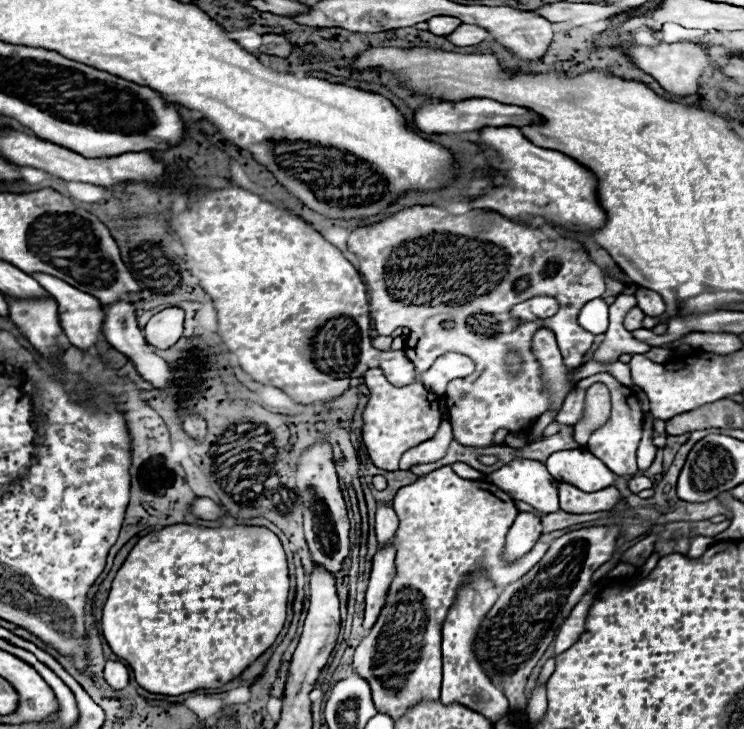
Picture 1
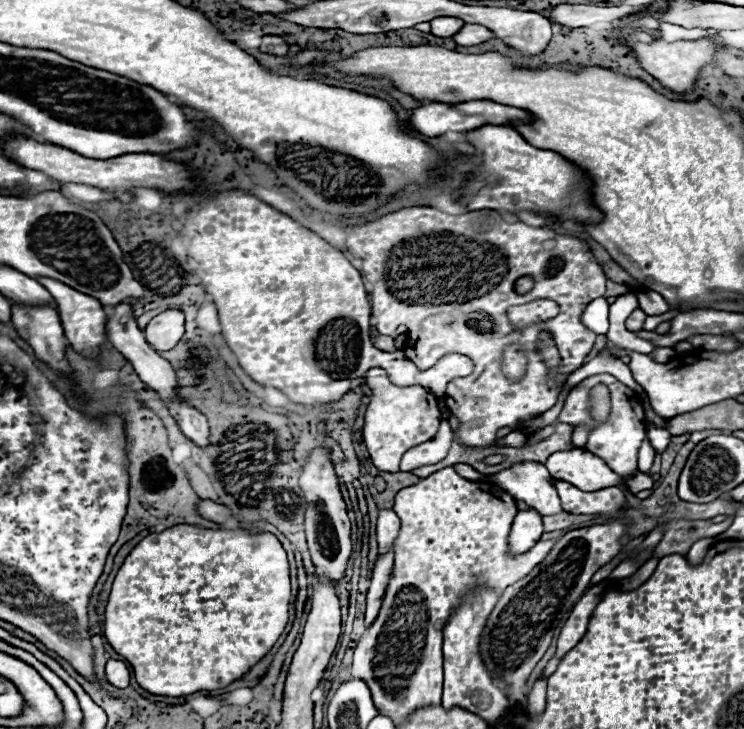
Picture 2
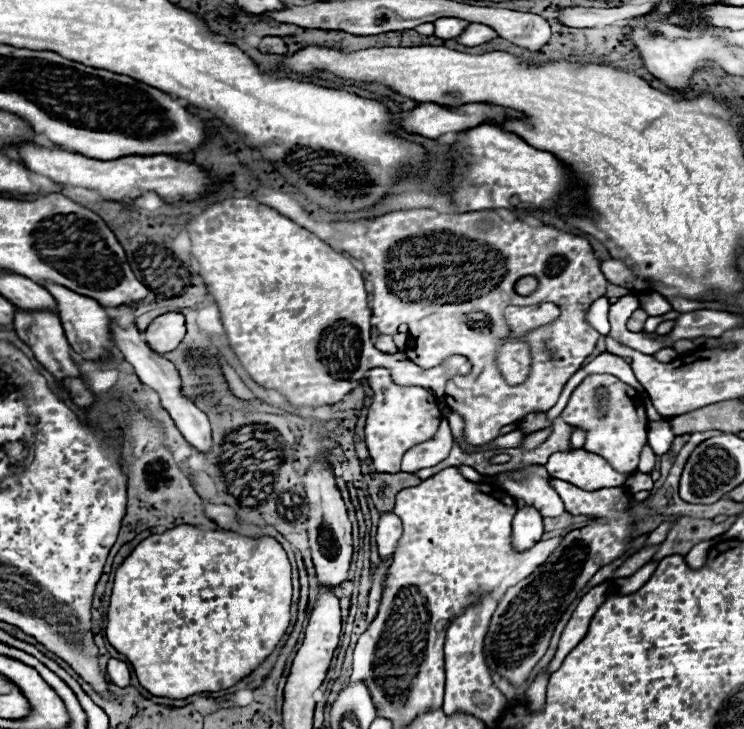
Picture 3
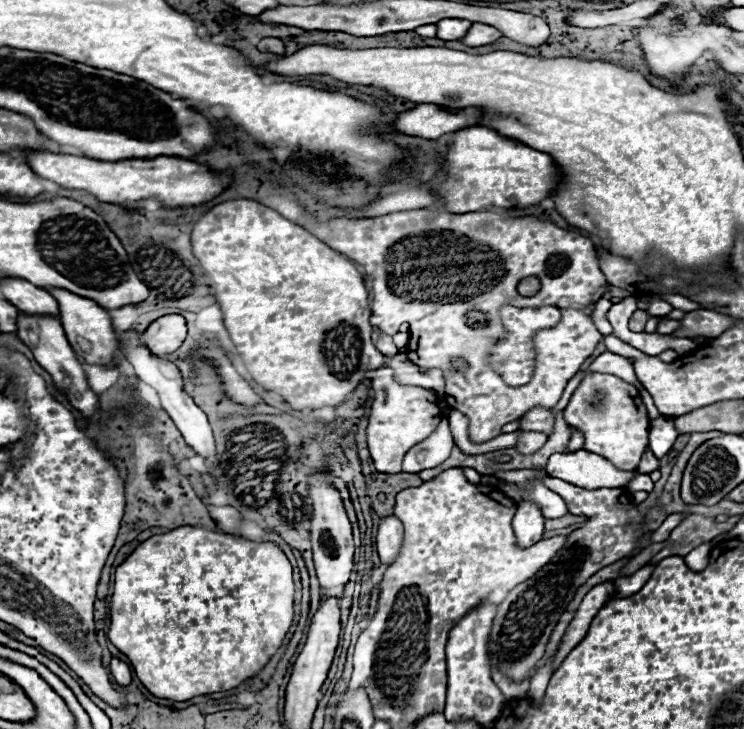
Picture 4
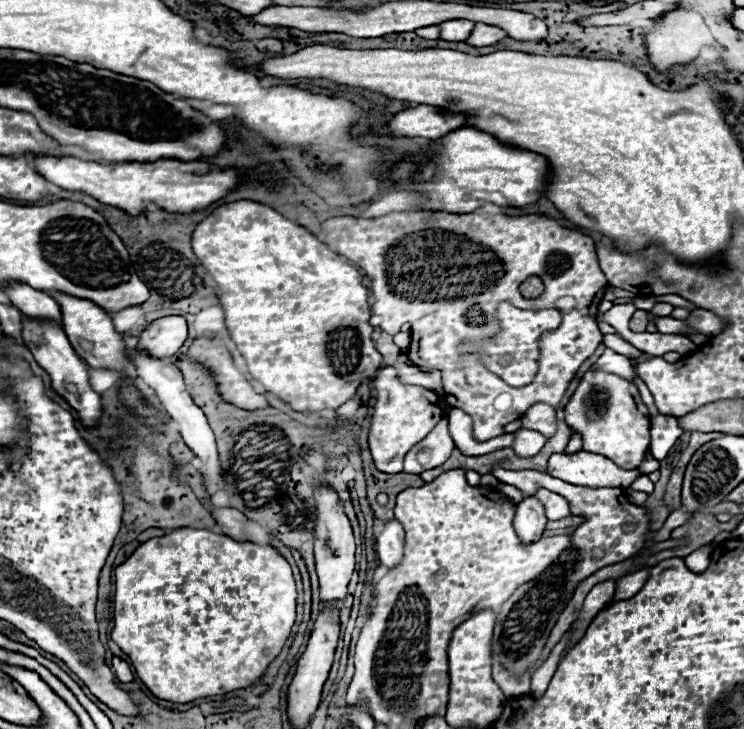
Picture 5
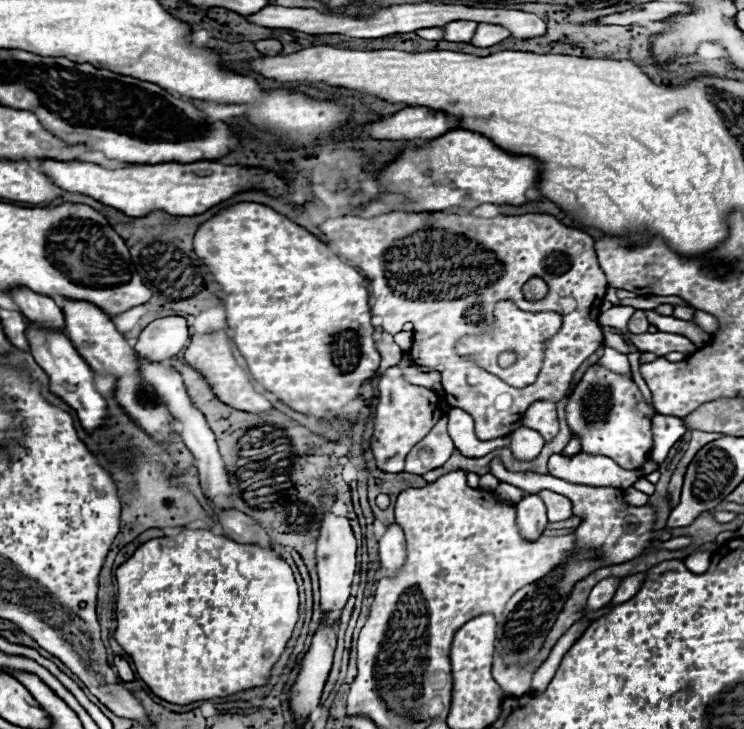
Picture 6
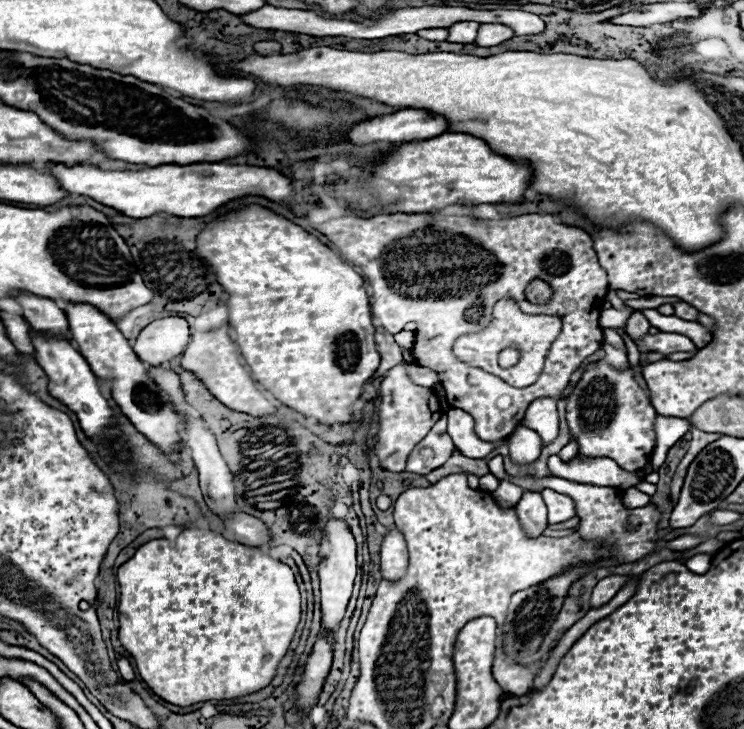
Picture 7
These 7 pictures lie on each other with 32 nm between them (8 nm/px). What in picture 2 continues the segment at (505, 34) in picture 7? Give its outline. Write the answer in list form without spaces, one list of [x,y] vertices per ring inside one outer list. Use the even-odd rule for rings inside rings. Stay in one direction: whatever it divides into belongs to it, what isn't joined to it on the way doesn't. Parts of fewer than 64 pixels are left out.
[[[466,24],[456,36],[454,36],[454,42],[460,44],[460,46],[478,46],[486,40],[494,38],[494,32],[488,30],[486,26],[480,26],[480,24]]]

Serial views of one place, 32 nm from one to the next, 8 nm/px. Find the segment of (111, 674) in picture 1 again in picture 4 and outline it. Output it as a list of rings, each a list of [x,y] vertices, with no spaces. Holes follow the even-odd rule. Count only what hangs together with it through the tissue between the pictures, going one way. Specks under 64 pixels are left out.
[[[112,658],[112,662],[110,662],[110,672],[112,672],[116,684],[120,684],[120,686],[130,684],[130,680],[132,680],[132,672],[130,672],[128,664],[122,662],[122,660],[118,660],[118,658]]]

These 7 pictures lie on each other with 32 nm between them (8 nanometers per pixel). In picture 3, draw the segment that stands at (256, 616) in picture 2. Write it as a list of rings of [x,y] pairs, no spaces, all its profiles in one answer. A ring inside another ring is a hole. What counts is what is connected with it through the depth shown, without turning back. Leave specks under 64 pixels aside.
[[[188,524],[176,526],[164,534],[152,534],[146,540],[142,540],[134,552],[122,562],[122,566],[116,570],[114,578],[114,590],[110,596],[110,606],[108,606],[108,626],[106,626],[106,638],[108,642],[124,654],[130,664],[134,666],[138,682],[154,696],[164,696],[164,698],[174,698],[174,700],[184,700],[194,694],[202,692],[218,692],[226,690],[234,684],[238,684],[242,678],[250,676],[278,646],[282,636],[286,634],[286,628],[290,626],[290,606],[292,606],[292,568],[286,558],[286,552],[274,538],[246,538],[238,532],[206,532]]]

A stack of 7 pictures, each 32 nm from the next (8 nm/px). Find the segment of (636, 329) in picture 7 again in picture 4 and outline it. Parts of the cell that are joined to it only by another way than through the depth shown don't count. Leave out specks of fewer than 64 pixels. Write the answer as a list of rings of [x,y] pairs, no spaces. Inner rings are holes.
[[[636,310],[636,312],[632,314],[632,318],[630,318],[630,330],[632,330],[632,332],[644,330],[646,320],[648,320],[648,312],[646,312],[646,310]]]

